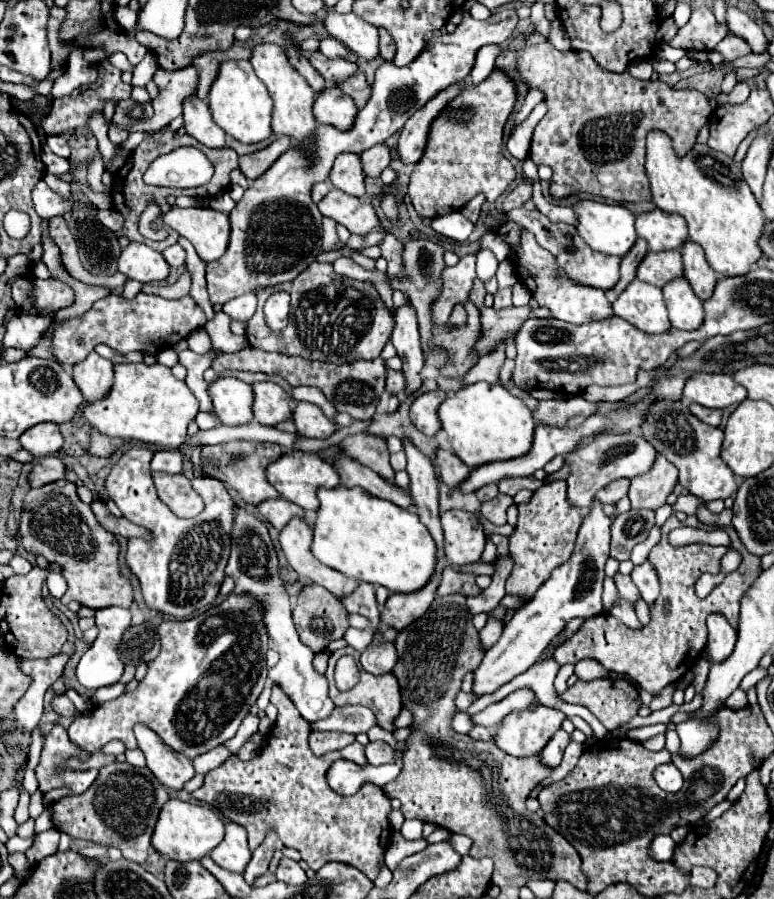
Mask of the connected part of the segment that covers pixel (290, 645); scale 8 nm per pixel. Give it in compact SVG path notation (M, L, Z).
M235 505L233 513L235 513L235 521L231 531L233 535L231 557L225 567L225 575L235 581L235 589L231 593L251 595L263 611L263 623L269 635L269 647L279 653L279 663L269 671L271 683L283 689L283 693L293 701L293 705L309 723L324 719L335 709L335 705L329 697L325 675L319 675L313 667L315 653L301 643L299 633L295 631L292 619L293 608L289 603L289 593L285 591L285 583L279 577L279 561L277 561L277 553L273 549L267 525L255 513L249 513L241 505Z

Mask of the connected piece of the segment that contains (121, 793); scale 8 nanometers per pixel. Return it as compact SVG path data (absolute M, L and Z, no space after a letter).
M111 763L101 767L99 777L93 785L81 793L71 795L55 803L55 829L93 843L113 845L121 849L123 857L135 863L143 863L149 855L151 835L159 817L161 807L167 803L167 789L143 767L131 767L129 763Z

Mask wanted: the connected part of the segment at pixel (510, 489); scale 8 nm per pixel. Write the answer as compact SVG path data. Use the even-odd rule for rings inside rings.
M507 477L507 479L501 479L497 485L501 493L511 497L521 489L537 489L537 481L533 477Z

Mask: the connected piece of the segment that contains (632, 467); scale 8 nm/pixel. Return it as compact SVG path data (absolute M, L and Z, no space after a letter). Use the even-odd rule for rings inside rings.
M601 435L589 445L569 453L565 457L565 463L569 465L569 477L567 477L567 497L571 505L577 507L589 507L593 503L593 497L599 489L609 485L615 479L633 479L641 473L647 473L655 461L657 451L653 445L649 445L641 435L629 435L629 437L613 437L613 435Z

